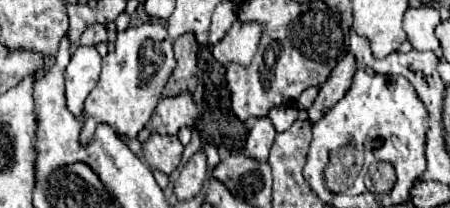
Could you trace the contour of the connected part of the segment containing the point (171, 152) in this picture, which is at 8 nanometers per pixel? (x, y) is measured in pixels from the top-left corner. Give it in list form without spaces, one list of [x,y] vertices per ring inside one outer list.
[[[153,133],[149,137],[149,141],[143,145],[143,155],[145,155],[145,161],[149,163],[149,167],[159,169],[167,175],[177,169],[177,165],[181,161],[181,153],[183,153],[181,141],[171,135]]]

